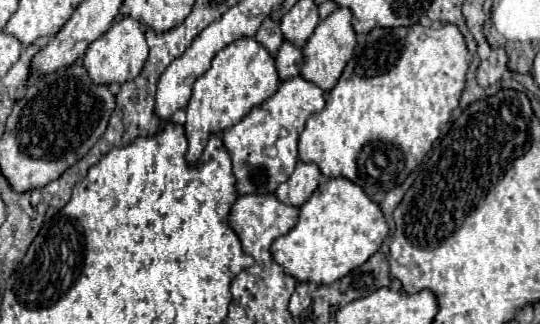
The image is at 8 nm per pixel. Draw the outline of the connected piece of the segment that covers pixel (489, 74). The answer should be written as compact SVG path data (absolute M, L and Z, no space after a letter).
M494 48L494 52L490 54L490 58L482 60L482 64L478 66L478 84L480 86L490 86L496 84L502 74L506 72L506 64L508 64L508 56L504 52L504 48Z

